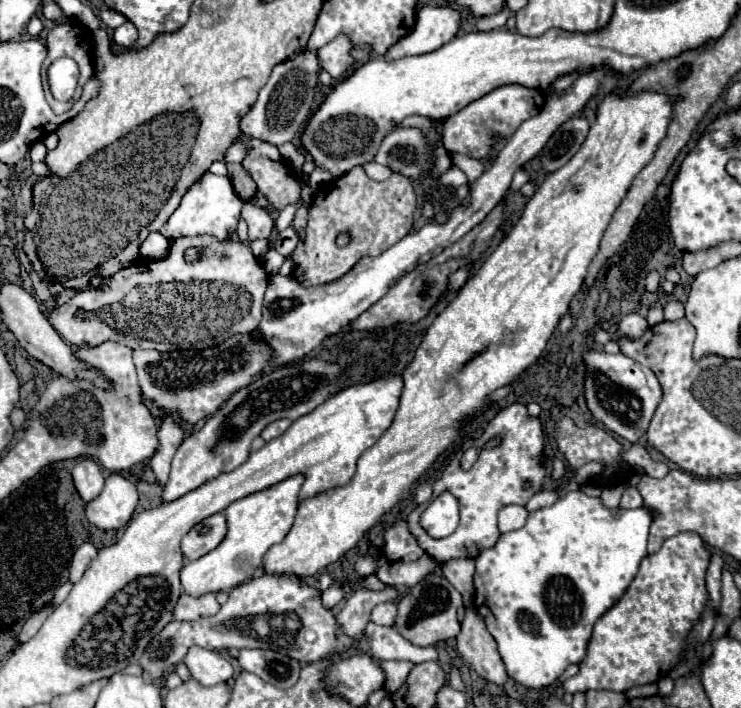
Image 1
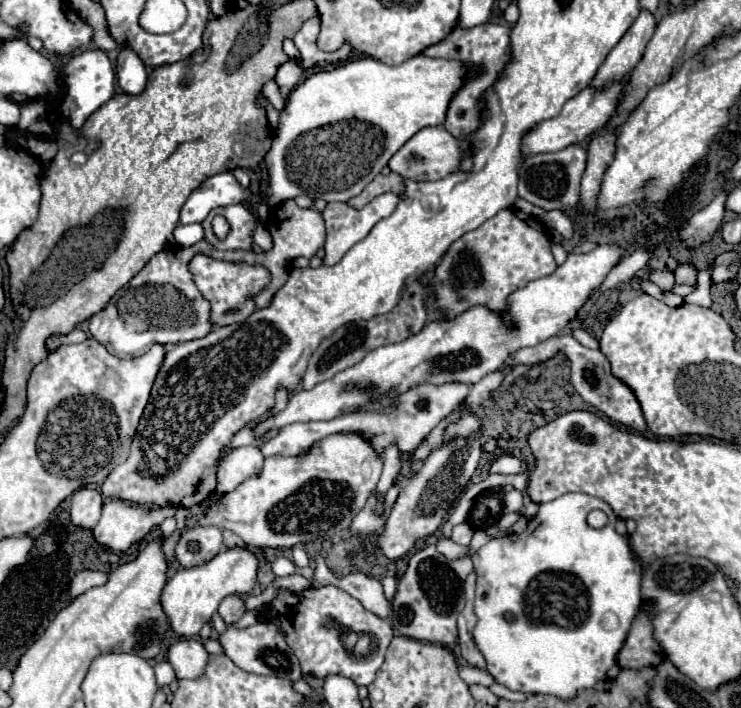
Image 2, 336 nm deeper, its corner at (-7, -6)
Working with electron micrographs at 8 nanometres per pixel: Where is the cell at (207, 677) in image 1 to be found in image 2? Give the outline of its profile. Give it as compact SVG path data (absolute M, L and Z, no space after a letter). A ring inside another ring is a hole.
M196 638L178 640L168 650L168 662L176 670L178 678L200 678L200 676L204 676L208 660L210 660L210 654L202 646L202 642Z

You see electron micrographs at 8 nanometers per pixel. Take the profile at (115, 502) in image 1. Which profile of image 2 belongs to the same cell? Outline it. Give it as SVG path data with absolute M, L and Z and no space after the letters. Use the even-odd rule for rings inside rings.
M112 498L108 502L104 502L104 508L102 508L102 518L98 520L98 524L94 526L94 538L100 546L112 550L112 552L124 552L128 550L134 542L140 542L154 526L160 526L160 522L168 516L174 516L176 514L176 506L160 506L160 508L146 508L146 506L140 506L140 504L132 504L132 502L126 502L126 500L118 500L118 498Z

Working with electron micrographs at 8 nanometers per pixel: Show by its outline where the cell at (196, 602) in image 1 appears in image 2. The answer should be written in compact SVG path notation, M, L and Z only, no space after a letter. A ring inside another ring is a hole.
M226 596L218 606L218 614L222 616L222 620L226 624L238 622L244 612L246 612L246 608L244 608L244 602L240 596Z

